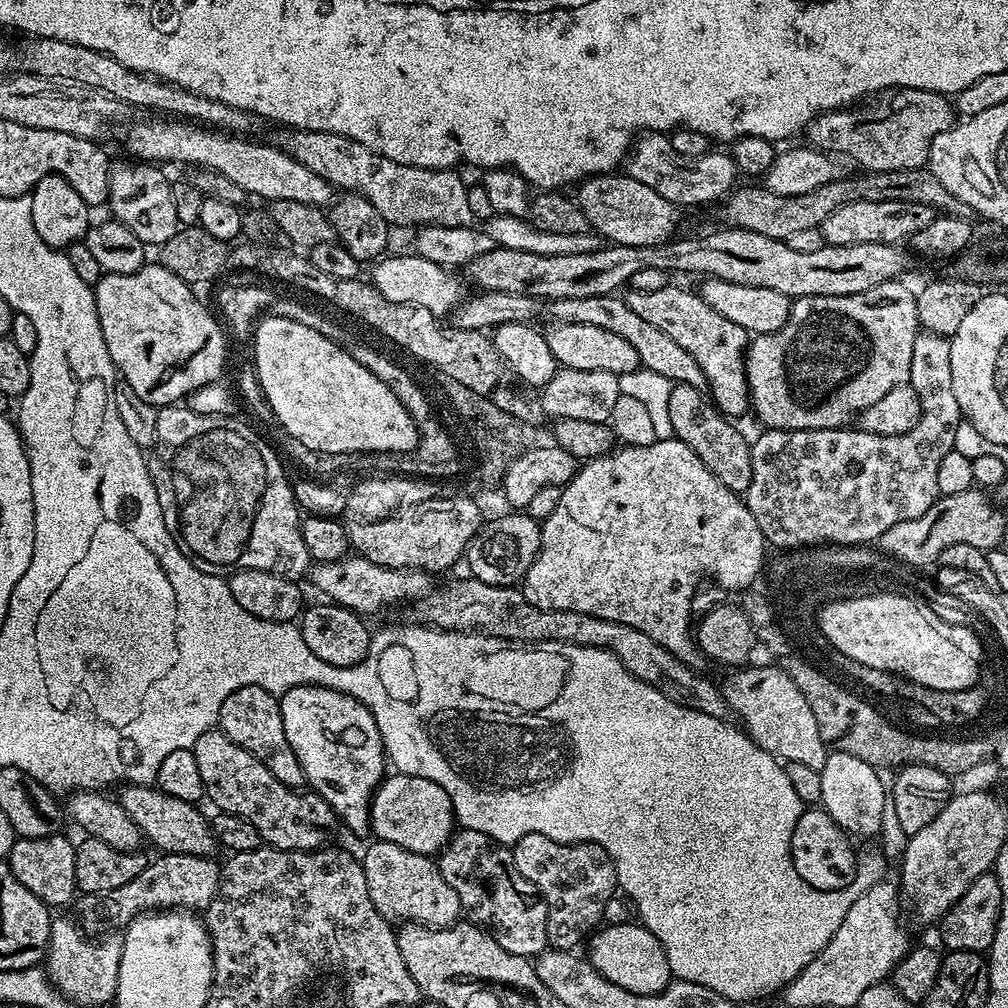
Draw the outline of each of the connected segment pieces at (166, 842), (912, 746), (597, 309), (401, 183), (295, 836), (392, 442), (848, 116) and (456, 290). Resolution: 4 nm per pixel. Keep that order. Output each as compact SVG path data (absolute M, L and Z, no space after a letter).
M125 783L118 793L120 805L126 814L138 826L141 837L148 840L161 853L194 854L195 856L212 856L218 845L212 833L211 823L199 812L199 807L190 802L182 802L166 794L155 786L147 784Z
M860 712L856 716L856 728L851 728L842 739L843 751L854 754L854 758L862 758L862 762L872 765L877 770L892 768L899 770L906 764L925 764L949 778L957 778L963 772L976 768L987 756L994 752L994 744L985 738L968 741L966 744L936 744L936 740L912 740L912 736L900 736L900 732L892 732L884 720L876 720L872 712Z
M619 295L599 296L598 298L562 298L551 301L547 305L551 318L557 324L569 324L570 322L586 322L586 326L602 326L602 330L611 330L614 334L626 338L634 350L638 350L638 358L643 367L654 370L654 374L662 374L662 378L673 381L677 384L689 384L701 390L707 389L708 383L694 358L674 342L674 338L669 338L667 334L662 334L658 326L650 326L642 314L634 314L630 310L627 299Z
M280 130L274 144L302 162L302 166L314 170L314 174L326 178L333 189L357 192L362 198L366 198L366 202L370 202L370 206L374 206L374 210L378 210L378 214L386 218L389 226L437 224L473 227L474 219L467 198L469 185L459 176L459 171L406 166L362 146L362 142L354 142L342 134L329 132Z
M219 727L206 730L194 742L191 748L194 754L194 762L198 762L198 775L202 778L204 795L210 801L212 799L213 809L221 812L229 812L238 818L246 818L254 830L258 830L261 841L269 848L281 848L287 852L314 852L329 843L332 831L338 828L338 821L334 810L321 796L311 790L297 790L278 782L258 758L250 750L242 750L225 732Z
M268 316L256 324L254 335L251 337L250 345L256 351L256 360L254 367L257 378L259 380L260 389L263 392L267 407L272 408L272 412L276 415L276 420L281 424L283 431L292 435L300 443L300 448L312 452L329 452L332 458L347 457L347 452L412 452L416 448L416 443L421 443L422 437L420 431L416 428L414 418L410 418L410 414L406 410L406 406L402 406L402 402L398 402L398 398L394 394L394 390L390 390L390 386L386 386L386 382L382 382L370 370L366 370L366 366L362 366L352 356L351 351L347 347L339 348L335 344L333 337L324 337L317 330L312 330L310 323L303 319L291 320L288 316Z
M885 88L883 92L867 97L859 106L835 108L833 112L824 112L814 117L807 126L806 137L811 147L840 158L845 156L864 172L889 172L921 167L922 158L927 157L932 140L952 127L957 120L957 113L947 95L917 88Z
M409 254L409 256L385 255L375 261L372 268L372 284L375 295L390 302L408 304L411 308L430 310L437 318L444 318L444 315L451 313L461 300L465 299L466 284L463 279L455 276L455 271L449 270L445 265L435 264L426 258Z

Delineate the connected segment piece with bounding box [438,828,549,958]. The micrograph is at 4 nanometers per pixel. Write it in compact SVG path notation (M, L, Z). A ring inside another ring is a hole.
M460 828L439 853L438 863L442 878L446 878L454 894L458 894L467 919L491 932L502 950L535 958L549 947L546 934L548 904L534 882L518 874L511 847L489 840L486 834L478 834L478 830Z

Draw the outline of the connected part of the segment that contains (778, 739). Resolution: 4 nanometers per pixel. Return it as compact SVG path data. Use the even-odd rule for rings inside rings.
M778 666L752 667L741 667L731 673L732 677L728 681L723 681L722 691L732 708L732 716L759 748L777 760L784 764L798 762L802 766L810 766L810 770L820 772L830 748L818 734L814 713L802 690L798 690L796 683Z

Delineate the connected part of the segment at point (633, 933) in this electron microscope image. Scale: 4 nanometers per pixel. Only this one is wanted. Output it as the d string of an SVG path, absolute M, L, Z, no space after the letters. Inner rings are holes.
M634 920L610 924L597 929L589 939L588 959L604 978L624 990L643 996L655 996L672 980L672 971L665 950L658 938L644 925Z

